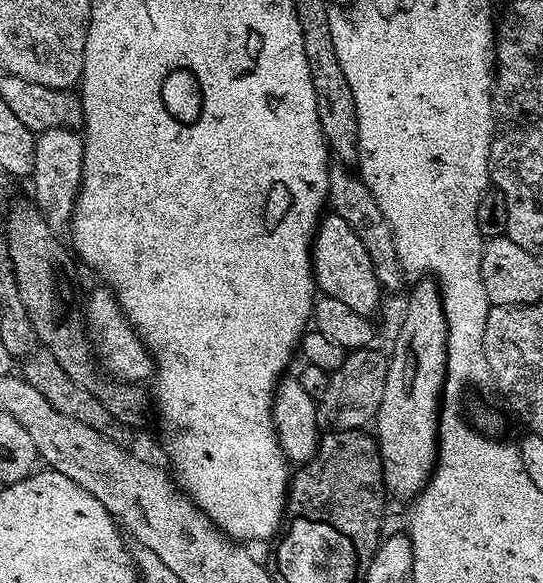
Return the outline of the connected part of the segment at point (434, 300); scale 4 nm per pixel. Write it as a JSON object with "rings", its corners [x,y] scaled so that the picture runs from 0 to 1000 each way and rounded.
{"rings":[[[773,480],[751,511],[729,588],[715,614],[703,690],[689,719],[689,750],[700,765],[707,830],[716,849],[764,856],[803,803],[803,750],[810,739],[810,698],[825,640],[825,564],[810,494],[796,480]]]}

